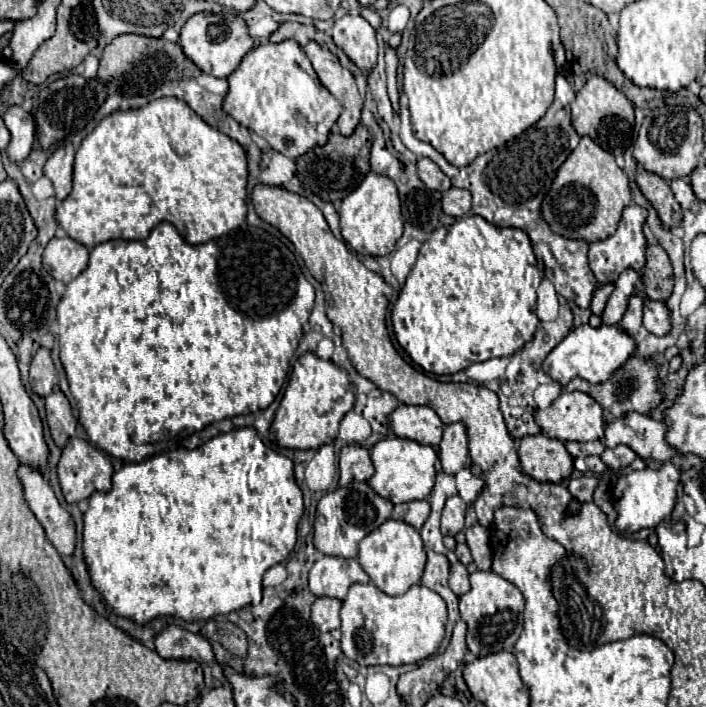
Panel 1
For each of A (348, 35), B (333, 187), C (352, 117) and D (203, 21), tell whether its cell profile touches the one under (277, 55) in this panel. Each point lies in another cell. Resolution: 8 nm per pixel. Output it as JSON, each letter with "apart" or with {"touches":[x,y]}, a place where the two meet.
{"A":"apart","B":{"touches":[317,145]},"C":{"touches":[324,85]},"D":{"touches":[240,62]}}

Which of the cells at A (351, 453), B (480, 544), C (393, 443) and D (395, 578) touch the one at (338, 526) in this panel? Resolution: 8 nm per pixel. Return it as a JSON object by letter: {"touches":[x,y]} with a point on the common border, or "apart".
{"A":{"touches":[354,480]},"B":"apart","C":{"touches":[378,494]},"D":{"touches":[366,535]}}

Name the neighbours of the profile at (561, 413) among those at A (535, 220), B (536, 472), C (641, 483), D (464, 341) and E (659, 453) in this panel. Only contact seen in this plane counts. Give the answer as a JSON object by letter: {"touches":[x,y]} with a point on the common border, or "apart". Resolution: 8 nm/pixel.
{"A":"apart","B":{"touches":[553,437]},"C":"apart","D":"apart","E":{"touches":[603,431]}}

